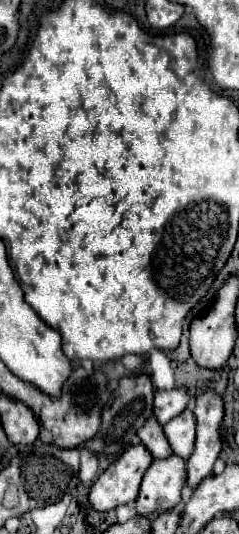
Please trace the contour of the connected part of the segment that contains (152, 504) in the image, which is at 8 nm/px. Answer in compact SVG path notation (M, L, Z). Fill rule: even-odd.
M171 455L165 461L153 461L143 475L137 497L137 515L155 517L181 503L181 489L187 483L187 463Z

